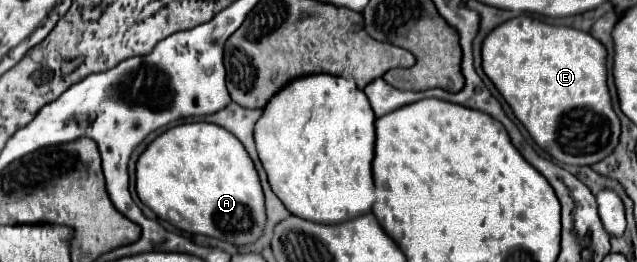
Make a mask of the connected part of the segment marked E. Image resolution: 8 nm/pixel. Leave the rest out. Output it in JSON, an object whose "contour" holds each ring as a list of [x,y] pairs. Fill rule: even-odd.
{"contour":[[[529,16],[511,18],[493,28],[481,44],[483,72],[511,106],[517,120],[527,128],[539,148],[563,164],[591,166],[607,158],[619,142],[619,118],[611,108],[607,90],[607,50],[591,34],[569,28],[551,26]]]}

